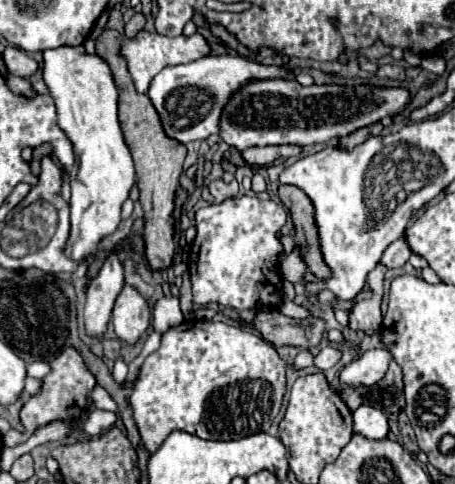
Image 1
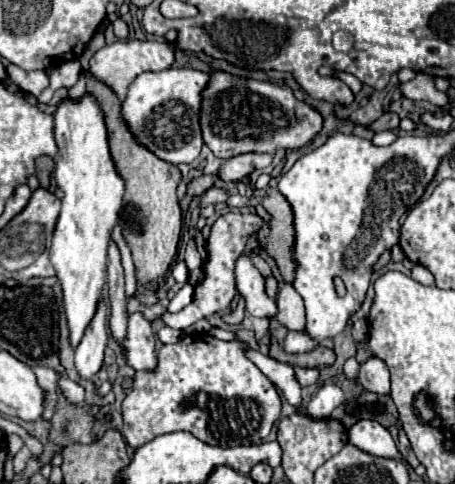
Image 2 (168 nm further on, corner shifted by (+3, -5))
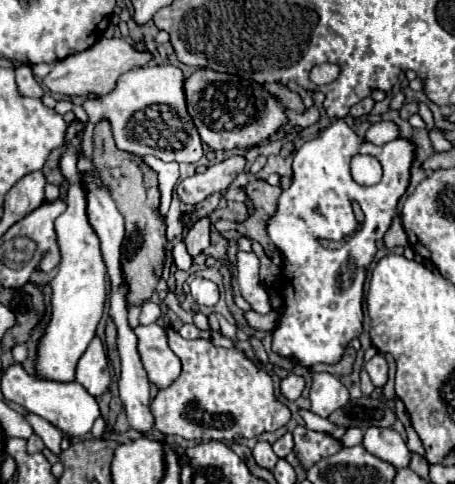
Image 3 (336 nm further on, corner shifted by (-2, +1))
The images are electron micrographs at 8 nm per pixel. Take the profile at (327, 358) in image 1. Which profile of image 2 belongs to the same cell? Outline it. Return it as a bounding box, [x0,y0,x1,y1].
[294,368,320,386]

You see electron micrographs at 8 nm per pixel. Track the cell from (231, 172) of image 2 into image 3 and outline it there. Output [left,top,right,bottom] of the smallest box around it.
[177,156,247,206]

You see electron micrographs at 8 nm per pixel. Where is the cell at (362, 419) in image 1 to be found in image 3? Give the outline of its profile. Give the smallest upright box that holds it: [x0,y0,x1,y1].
[363,426,411,468]

